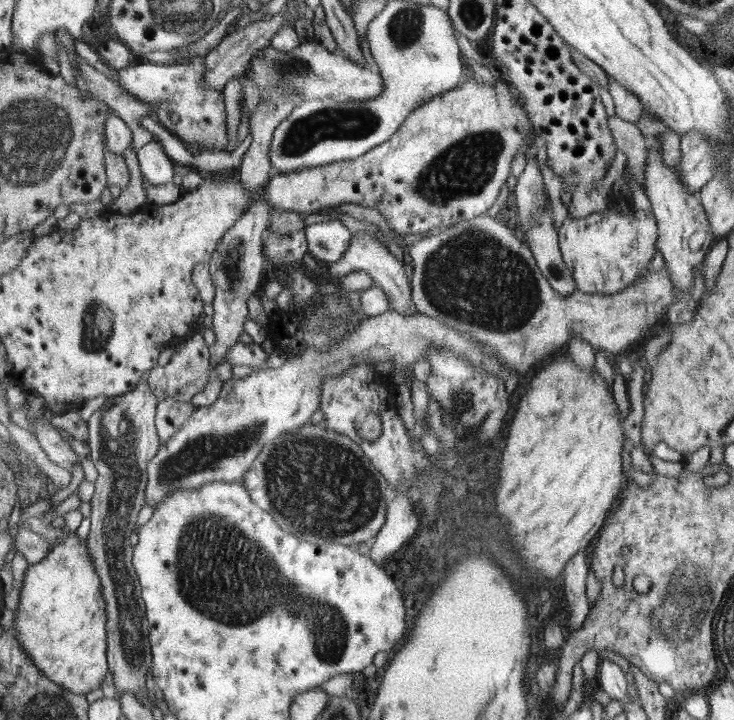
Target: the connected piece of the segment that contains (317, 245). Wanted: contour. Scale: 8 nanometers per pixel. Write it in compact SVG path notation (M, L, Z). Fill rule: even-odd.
M339 220L330 224L312 225L307 223L306 238L309 240L309 259L318 258L328 264L338 262L350 246L352 235Z

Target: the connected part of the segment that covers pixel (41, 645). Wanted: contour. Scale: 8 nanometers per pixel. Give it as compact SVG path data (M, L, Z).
M75 532L68 534L61 544L53 544L52 551L48 552L44 561L28 566L15 609L14 630L16 640L24 648L27 658L44 677L73 694L85 695L100 687L104 676L108 674L104 646L104 624L108 624L108 612L102 594L101 577L89 558L85 540L80 541Z

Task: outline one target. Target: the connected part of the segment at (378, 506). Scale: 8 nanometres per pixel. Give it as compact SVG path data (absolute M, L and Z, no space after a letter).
M306 422L298 431L282 433L282 436L270 441L254 460L242 482L253 502L269 511L282 529L315 544L340 542L341 546L358 546L361 542L376 538L388 517L386 490L390 486L384 475L362 450L362 444L334 429L328 429L322 423Z

